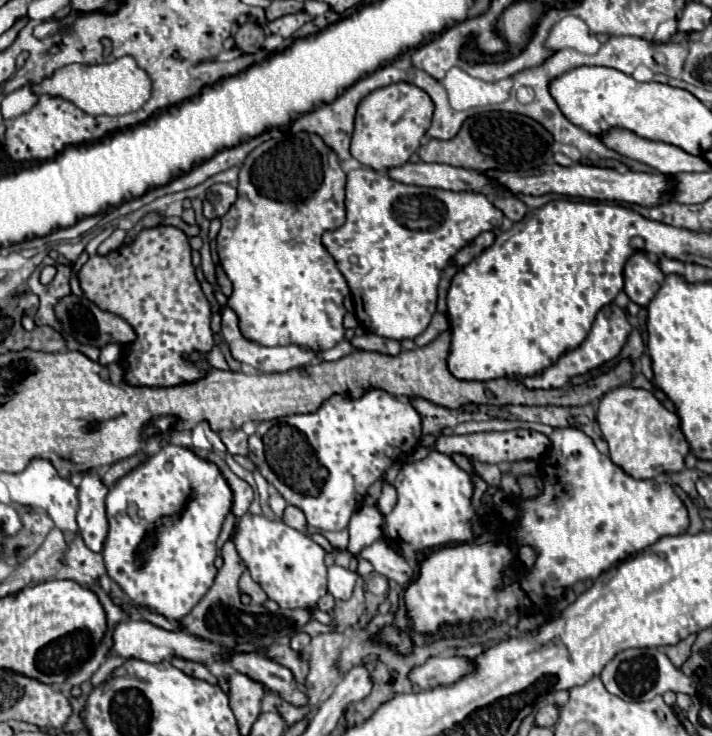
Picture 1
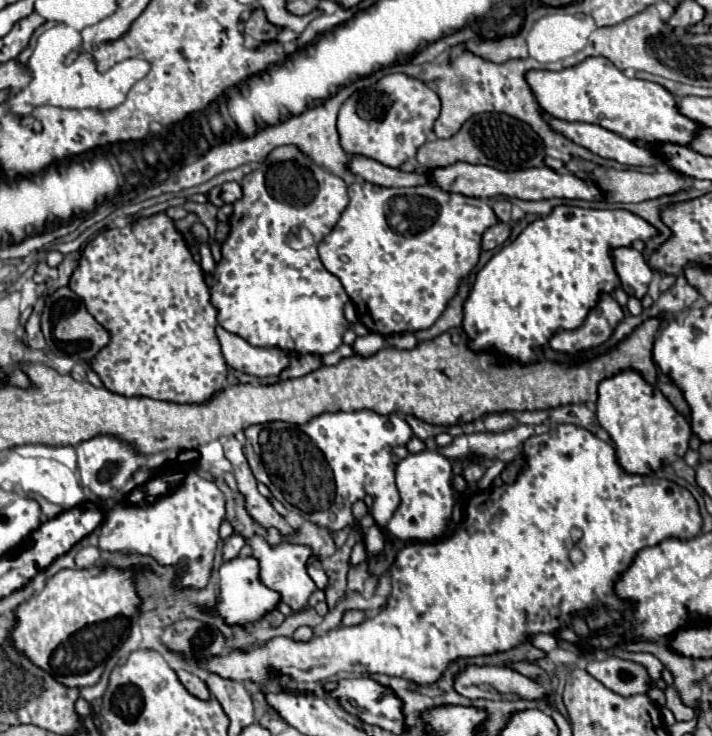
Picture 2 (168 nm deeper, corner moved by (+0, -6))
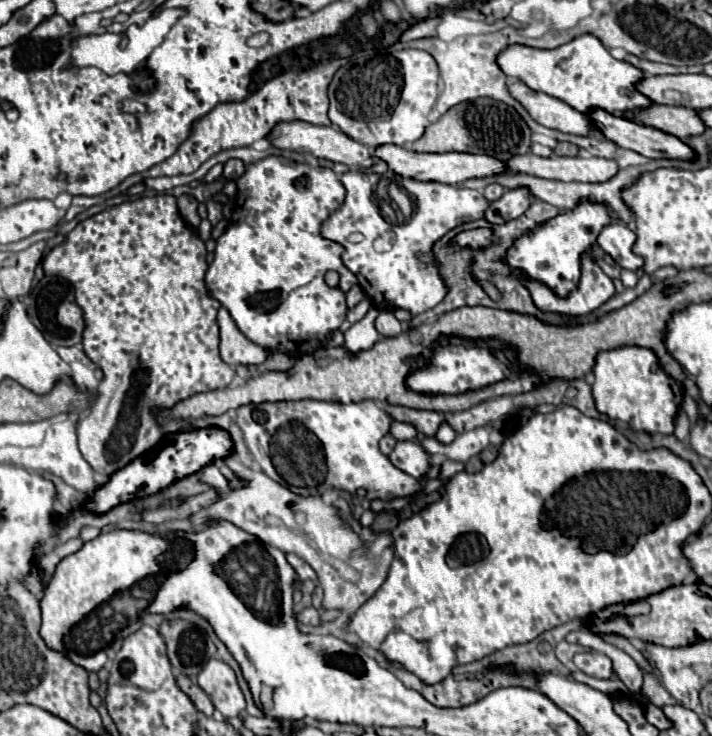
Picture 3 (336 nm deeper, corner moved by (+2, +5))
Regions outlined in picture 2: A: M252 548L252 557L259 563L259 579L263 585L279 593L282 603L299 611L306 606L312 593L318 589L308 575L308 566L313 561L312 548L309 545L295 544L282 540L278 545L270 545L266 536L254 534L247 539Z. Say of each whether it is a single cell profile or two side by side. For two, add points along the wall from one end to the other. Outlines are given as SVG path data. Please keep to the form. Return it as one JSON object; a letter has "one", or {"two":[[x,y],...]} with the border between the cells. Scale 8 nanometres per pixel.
{"A":"one"}

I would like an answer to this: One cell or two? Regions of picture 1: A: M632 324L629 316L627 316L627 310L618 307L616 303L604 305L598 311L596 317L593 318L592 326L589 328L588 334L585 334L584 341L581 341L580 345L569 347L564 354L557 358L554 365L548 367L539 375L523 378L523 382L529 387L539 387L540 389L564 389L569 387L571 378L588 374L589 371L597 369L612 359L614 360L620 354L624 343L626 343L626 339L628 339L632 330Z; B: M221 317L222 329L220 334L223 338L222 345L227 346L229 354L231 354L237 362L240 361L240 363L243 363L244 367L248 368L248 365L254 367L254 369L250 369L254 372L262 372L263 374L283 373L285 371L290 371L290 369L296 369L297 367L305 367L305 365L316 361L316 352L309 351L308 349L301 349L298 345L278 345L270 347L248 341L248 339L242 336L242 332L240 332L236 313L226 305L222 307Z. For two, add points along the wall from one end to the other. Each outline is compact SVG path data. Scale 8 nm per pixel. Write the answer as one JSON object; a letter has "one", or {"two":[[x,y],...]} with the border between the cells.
{"A":"one","B":"one"}

